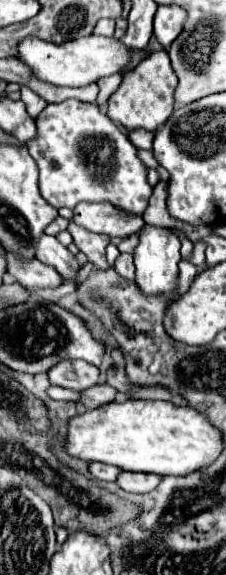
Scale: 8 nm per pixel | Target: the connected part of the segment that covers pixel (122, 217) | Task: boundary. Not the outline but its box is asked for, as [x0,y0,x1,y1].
[74,202,146,238]

